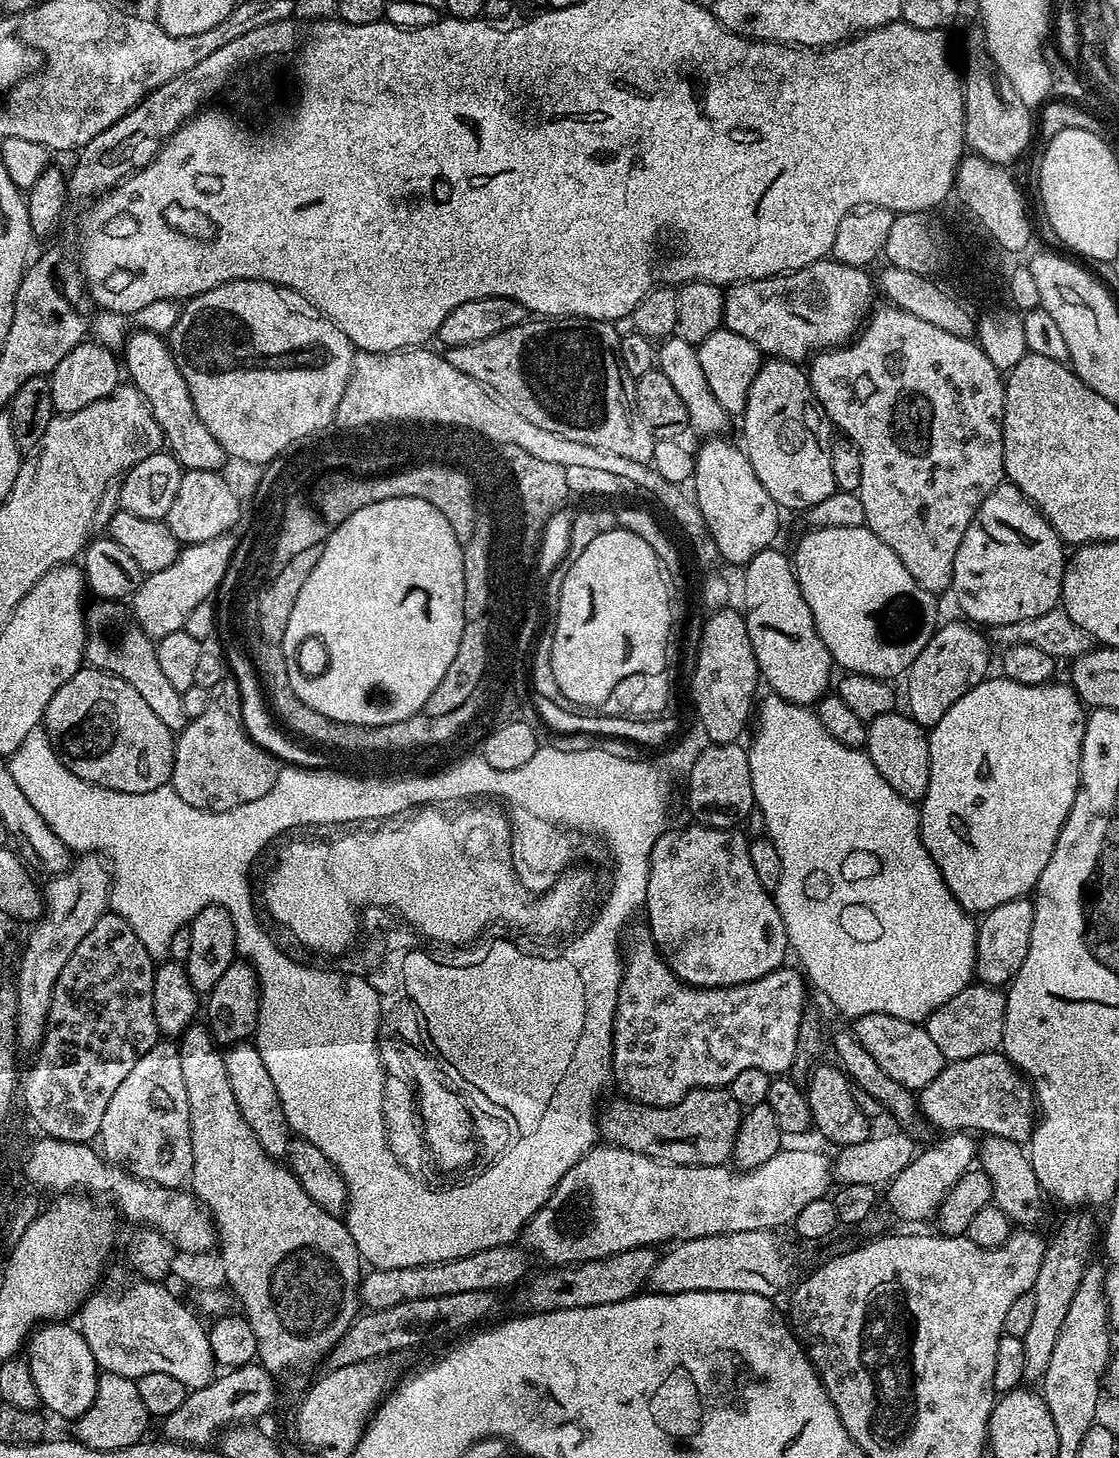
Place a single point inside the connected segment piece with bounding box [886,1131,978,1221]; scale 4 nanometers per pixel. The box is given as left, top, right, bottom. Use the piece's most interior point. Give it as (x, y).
(917, 1191)

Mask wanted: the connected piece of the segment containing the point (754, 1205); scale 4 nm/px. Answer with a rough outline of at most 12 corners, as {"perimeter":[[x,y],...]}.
{"perimeter":[[597,1146],[532,1215],[545,1265],[780,1230],[833,1165],[748,1171]]}

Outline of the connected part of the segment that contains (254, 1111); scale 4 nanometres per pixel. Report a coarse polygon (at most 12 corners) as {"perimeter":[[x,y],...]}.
{"perimeter":[[255,1043],[224,1052],[234,1102],[254,1138],[287,1157],[290,1129]]}

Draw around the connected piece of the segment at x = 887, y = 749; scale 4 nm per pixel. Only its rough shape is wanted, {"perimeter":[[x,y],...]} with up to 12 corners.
{"perimeter":[[903,711],[867,721],[866,751],[902,798],[930,786],[926,729]]}

